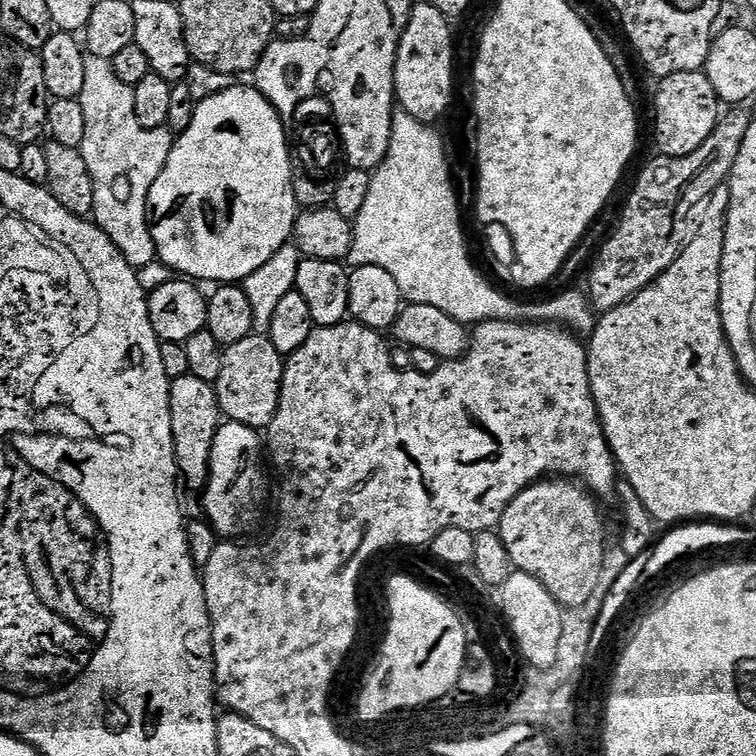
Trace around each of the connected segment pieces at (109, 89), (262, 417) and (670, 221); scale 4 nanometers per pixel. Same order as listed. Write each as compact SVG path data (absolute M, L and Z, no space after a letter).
M86 55L86 86L82 86L82 94L78 97L82 110L86 114L86 138L80 147L86 166L93 176L94 220L98 227L114 241L133 268L139 269L158 257L156 242L152 237L148 195L172 153L174 136L167 127L146 129L138 120L135 104L136 89L118 76L113 68L113 61L97 56Z
M253 334L242 338L242 342L227 345L222 374L214 381L221 413L229 421L257 430L267 429L280 406L285 363L285 357L264 334Z
M744 110L729 111L732 112L729 116L728 113L721 115L714 134L710 134L698 150L685 156L657 155L653 164L641 170L628 196L624 217L616 233L605 242L588 280L591 303L601 313L622 306L631 296L650 286L692 240L698 227L698 213L711 200L718 186L731 177L746 130L750 130L754 122L754 116L740 111Z

